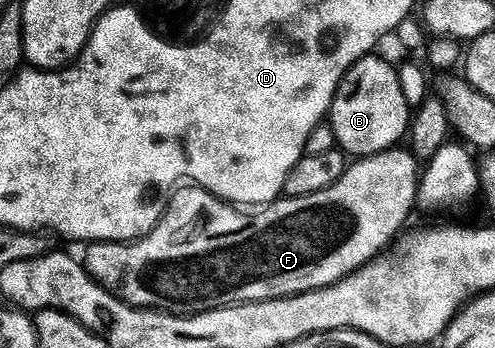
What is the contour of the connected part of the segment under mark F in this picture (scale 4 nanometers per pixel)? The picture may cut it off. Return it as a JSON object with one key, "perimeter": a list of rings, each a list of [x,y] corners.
{"perimeter":[[[397,147],[395,149],[387,149],[385,153],[375,153],[372,157],[361,157],[359,159],[353,160],[348,168],[346,175],[342,177],[334,185],[334,187],[326,187],[326,191],[318,191],[318,195],[302,195],[301,197],[290,197],[285,196],[283,199],[274,201],[270,205],[265,205],[263,207],[257,208],[255,211],[245,211],[243,208],[237,207],[235,205],[228,204],[227,201],[223,201],[221,197],[215,197],[213,193],[208,193],[206,190],[201,189],[199,185],[192,183],[187,187],[189,189],[184,189],[185,187],[180,187],[171,194],[170,200],[165,208],[164,217],[158,223],[158,227],[154,227],[154,231],[150,231],[150,235],[145,237],[140,237],[137,241],[106,241],[103,243],[92,243],[87,246],[88,254],[83,254],[82,260],[88,267],[89,273],[96,278],[97,281],[108,286],[112,292],[120,296],[123,301],[129,301],[132,305],[137,305],[139,309],[162,309],[165,311],[203,311],[205,309],[221,309],[227,305],[245,305],[251,301],[273,301],[279,297],[293,297],[299,293],[309,293],[315,289],[324,289],[328,285],[334,285],[337,281],[341,281],[344,277],[349,277],[351,273],[356,273],[358,270],[363,269],[365,265],[377,260],[381,256],[380,253],[396,236],[400,233],[400,228],[408,221],[408,216],[412,213],[412,208],[415,210],[418,205],[418,198],[420,196],[420,180],[422,178],[422,165],[418,160],[416,154],[408,147]]]}

